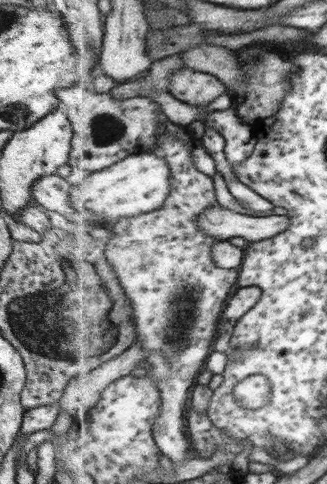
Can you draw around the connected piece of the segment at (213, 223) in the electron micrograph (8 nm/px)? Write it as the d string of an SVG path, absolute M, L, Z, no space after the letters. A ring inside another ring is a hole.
M221 205L213 206L200 217L201 229L209 235L225 241L231 237L242 237L249 242L278 236L289 229L289 217L278 211L268 217L241 215Z

